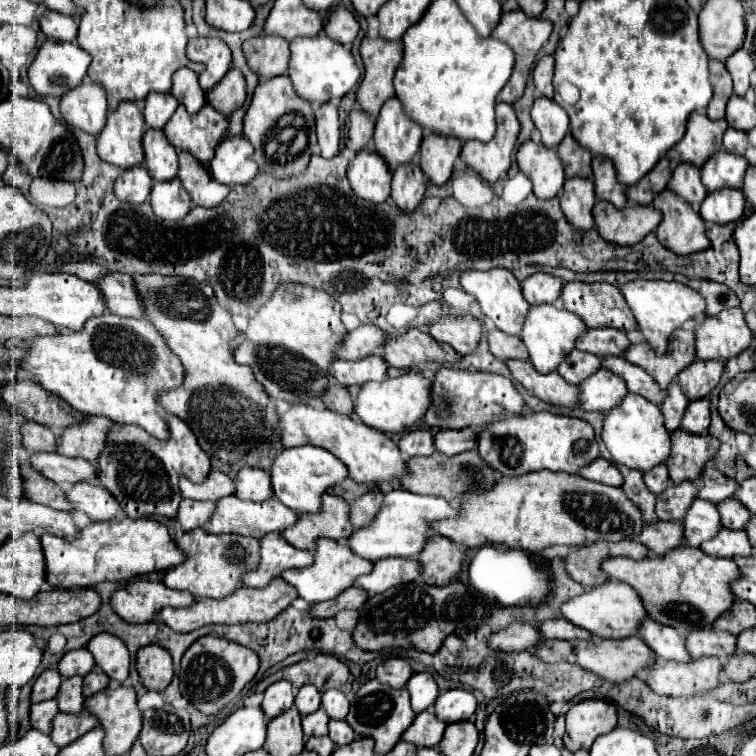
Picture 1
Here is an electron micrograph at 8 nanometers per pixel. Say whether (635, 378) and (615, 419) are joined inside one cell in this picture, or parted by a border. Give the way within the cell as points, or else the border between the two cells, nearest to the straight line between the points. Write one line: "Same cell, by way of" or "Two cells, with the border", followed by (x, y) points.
Two cells, with the border (629, 393), (640, 394), (640, 396), (644, 396), (644, 398), (660, 407)

